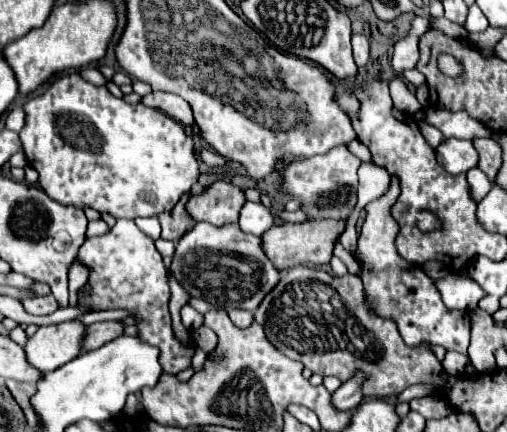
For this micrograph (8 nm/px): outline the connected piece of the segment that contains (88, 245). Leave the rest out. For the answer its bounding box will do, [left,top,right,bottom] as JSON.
[78,219,194,375]

